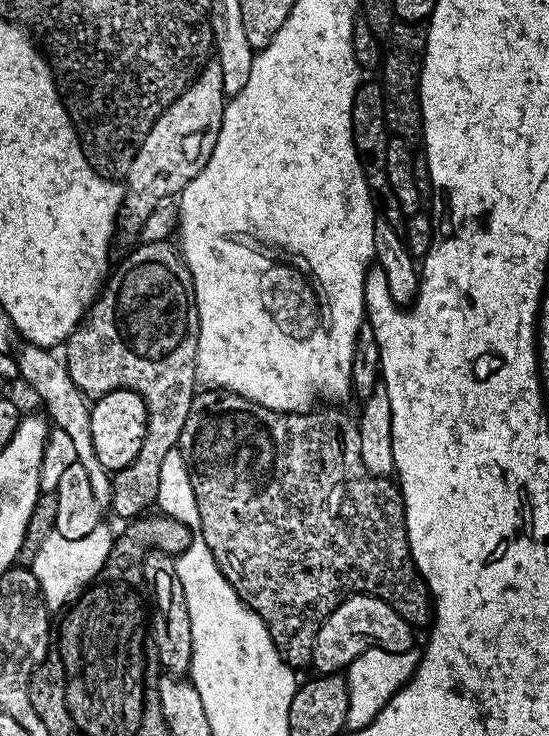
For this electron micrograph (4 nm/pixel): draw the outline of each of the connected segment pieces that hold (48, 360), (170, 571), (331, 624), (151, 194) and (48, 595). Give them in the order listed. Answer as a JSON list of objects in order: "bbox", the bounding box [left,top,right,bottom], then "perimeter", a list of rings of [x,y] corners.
[{"bbox":[15,343,112,506],"perimeter":[[[25,343],[21,352],[15,353],[20,371],[19,379],[25,380],[36,391],[36,396],[48,407],[46,416],[55,427],[66,430],[66,434],[74,442],[76,459],[86,466],[86,475],[90,477],[90,490],[94,490],[94,498],[101,506],[111,505],[112,476],[107,468],[98,462],[98,454],[94,454],[94,438],[90,438],[90,404],[84,393],[74,386],[68,377],[68,365],[55,351],[40,348],[37,344]]]},{"bbox":[143,551,192,678],"perimeter":[[[160,551],[144,554],[143,583],[148,583],[152,600],[156,603],[156,613],[150,616],[150,644],[156,647],[163,671],[177,678],[183,677],[192,666],[192,635],[190,634],[190,610],[186,610],[186,598],[182,582],[178,578],[175,559]]]},{"bbox":[311,594,414,674],"perimeter":[[[353,594],[341,602],[322,622],[322,626],[314,638],[311,667],[316,668],[315,671],[320,674],[340,674],[363,651],[370,650],[372,647],[377,647],[378,650],[404,652],[413,647],[412,632],[414,632],[413,625],[407,624],[398,614],[398,610],[394,610],[394,606],[390,606],[387,600],[380,600],[376,596],[367,594]]]},{"bbox":[118,58,226,236],"perimeter":[[[214,58],[201,68],[200,73],[195,76],[184,89],[184,93],[174,103],[164,109],[158,120],[150,126],[134,162],[130,162],[130,170],[126,177],[126,191],[122,211],[118,217],[119,235],[136,236],[144,228],[144,223],[152,216],[152,211],[159,206],[163,200],[175,197],[186,185],[206,166],[210,154],[214,150],[214,142],[218,142],[218,134],[224,117],[224,106],[226,97],[224,95],[224,83],[222,82],[222,66]]]},{"bbox":[31,522,114,609],"perimeter":[[[104,522],[94,526],[94,530],[90,530],[90,534],[85,534],[82,538],[62,538],[62,534],[56,531],[48,535],[46,542],[42,542],[42,550],[38,550],[31,569],[38,578],[40,595],[44,597],[49,609],[63,609],[71,605],[72,601],[101,575],[113,541],[114,532],[111,532]]]}]

